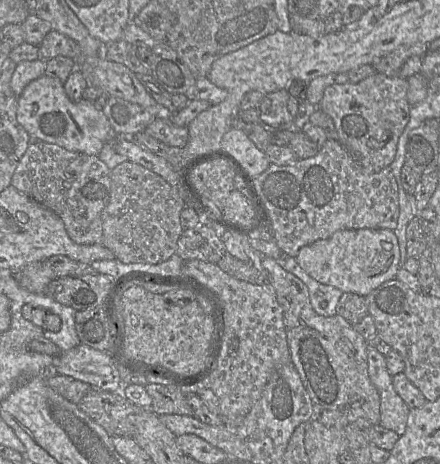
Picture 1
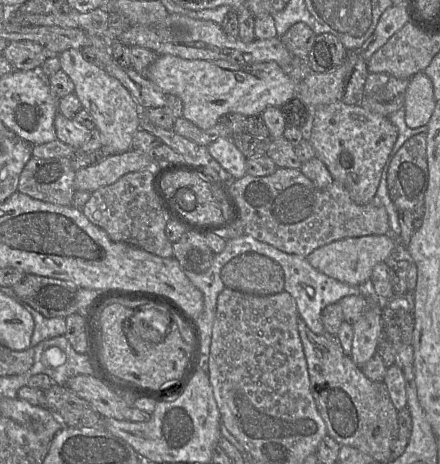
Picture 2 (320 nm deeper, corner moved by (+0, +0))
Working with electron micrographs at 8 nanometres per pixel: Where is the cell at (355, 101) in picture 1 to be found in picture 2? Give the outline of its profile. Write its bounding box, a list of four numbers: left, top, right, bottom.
[309,99,398,205]

